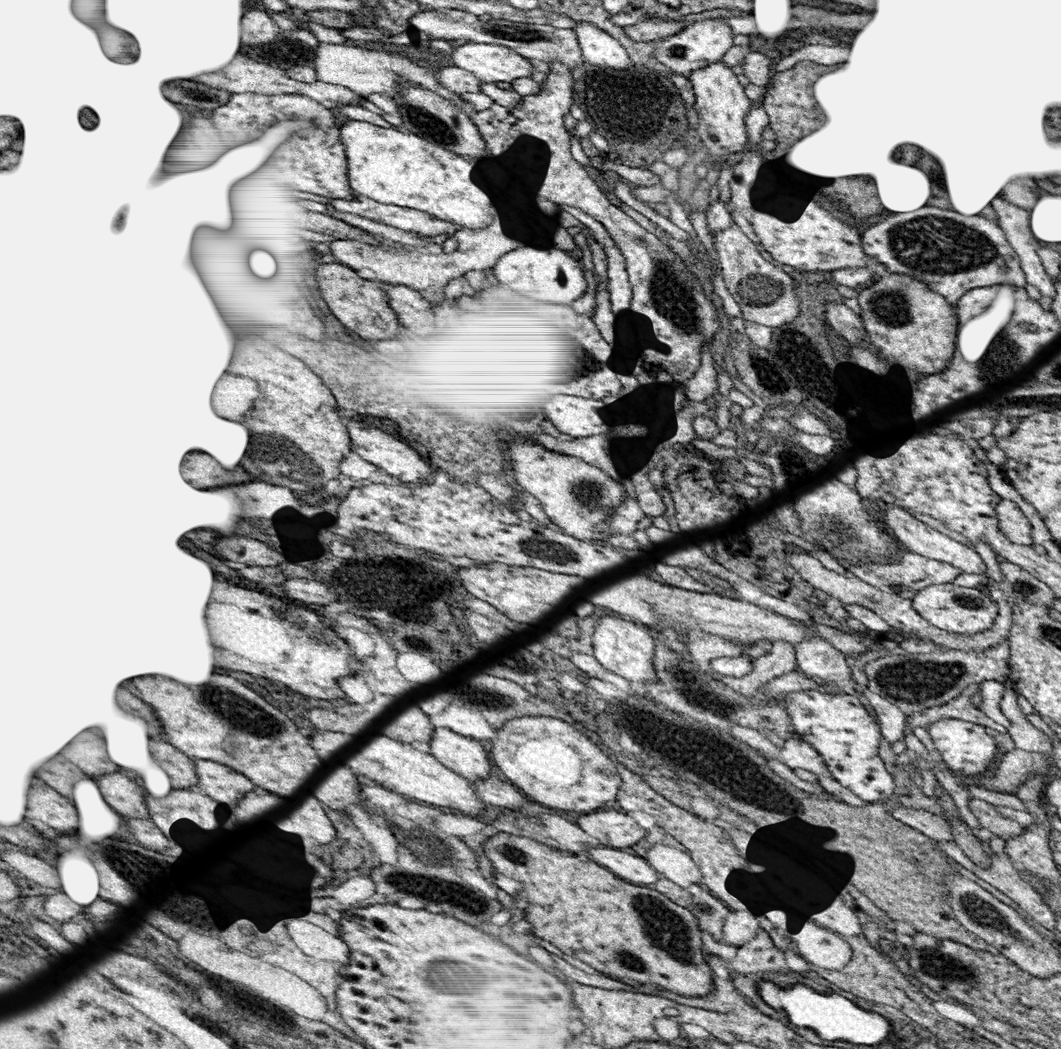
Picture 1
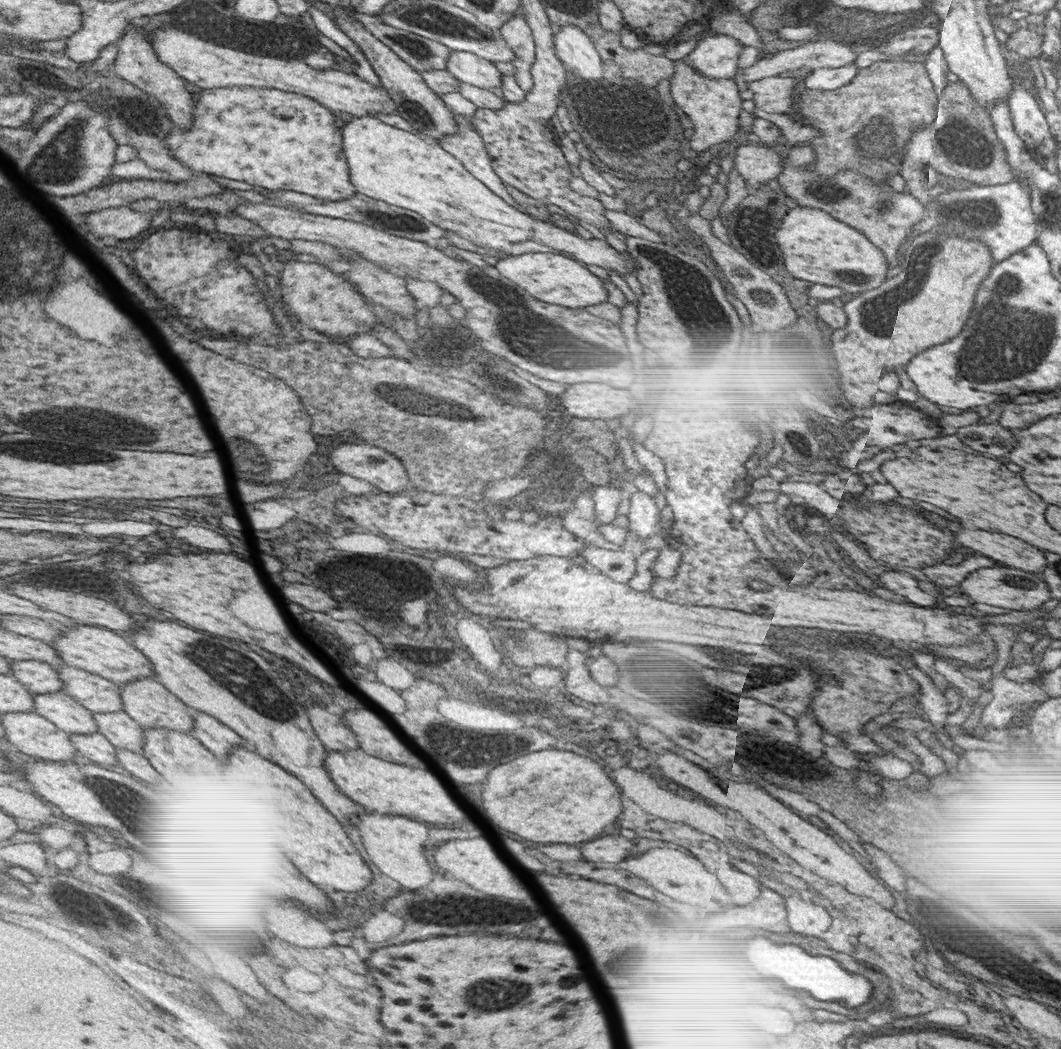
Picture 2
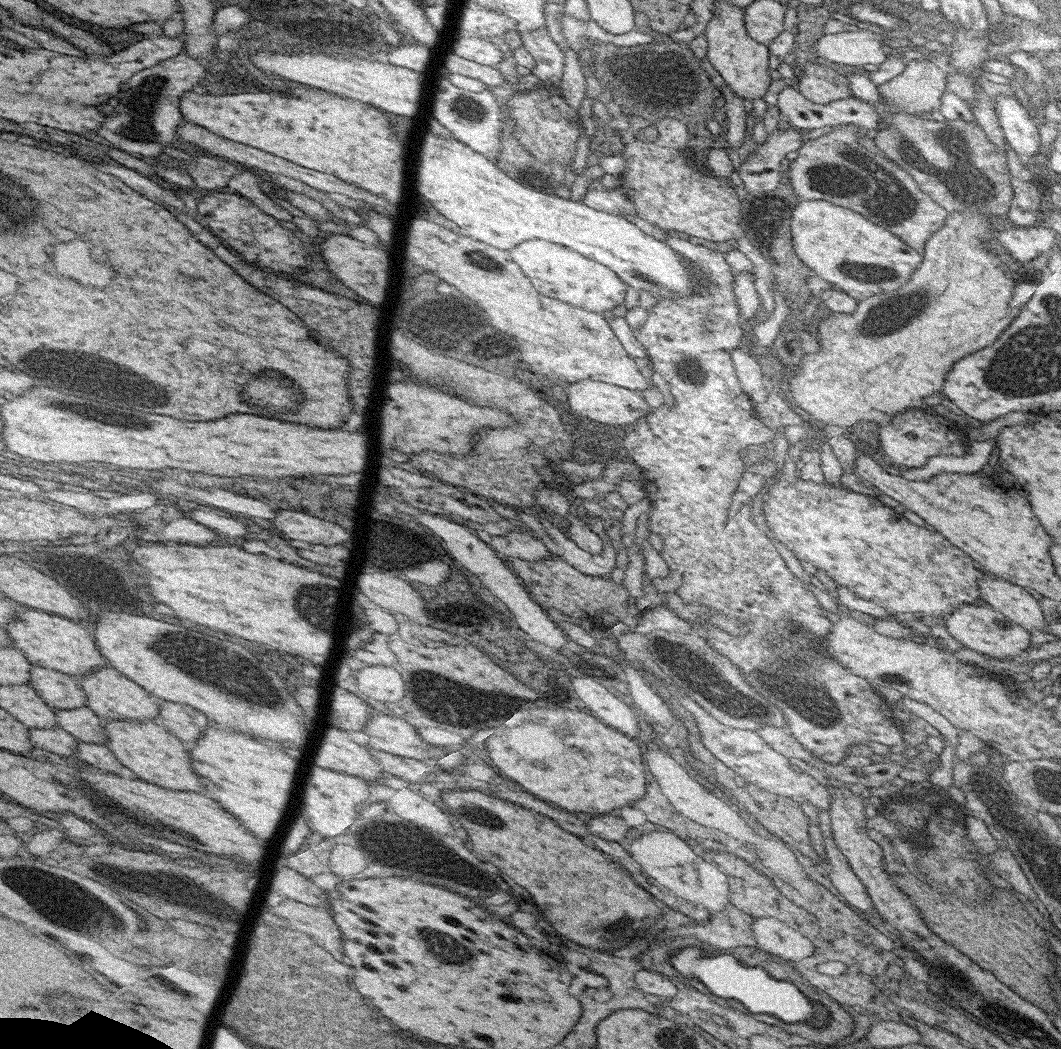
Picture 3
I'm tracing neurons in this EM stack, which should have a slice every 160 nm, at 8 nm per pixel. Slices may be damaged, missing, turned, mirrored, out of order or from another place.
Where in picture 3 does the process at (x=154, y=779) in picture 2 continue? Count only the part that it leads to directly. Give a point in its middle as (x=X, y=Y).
(x=97, y=755)

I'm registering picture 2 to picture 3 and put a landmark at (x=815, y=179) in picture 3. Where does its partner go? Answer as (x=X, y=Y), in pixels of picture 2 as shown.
(x=794, y=188)

